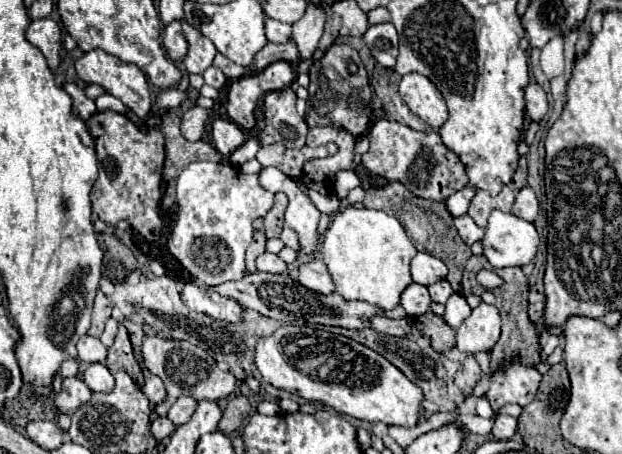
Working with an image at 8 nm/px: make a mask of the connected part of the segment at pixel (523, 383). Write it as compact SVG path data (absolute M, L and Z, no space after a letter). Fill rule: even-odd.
M509 361L509 365L505 365L501 371L495 371L491 375L489 391L485 393L485 397L489 399L495 411L507 403L517 403L525 407L535 399L539 381L541 381L541 373L535 371L535 367Z

